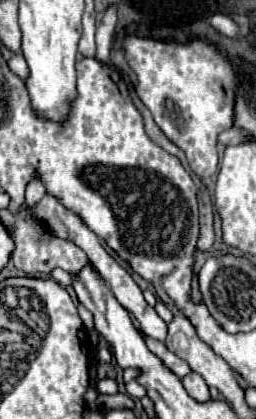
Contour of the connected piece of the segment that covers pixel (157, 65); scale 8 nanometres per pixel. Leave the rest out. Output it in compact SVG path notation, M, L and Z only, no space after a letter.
M137 35L123 37L123 51L127 65L137 75L139 99L151 111L161 131L177 147L185 151L193 173L199 173L199 177L211 177L213 173L217 173L217 135L233 127L233 105L235 105L235 73L225 55L215 45L205 43L201 39L189 39L185 43L179 43L179 41L153 41L151 37L137 37Z

